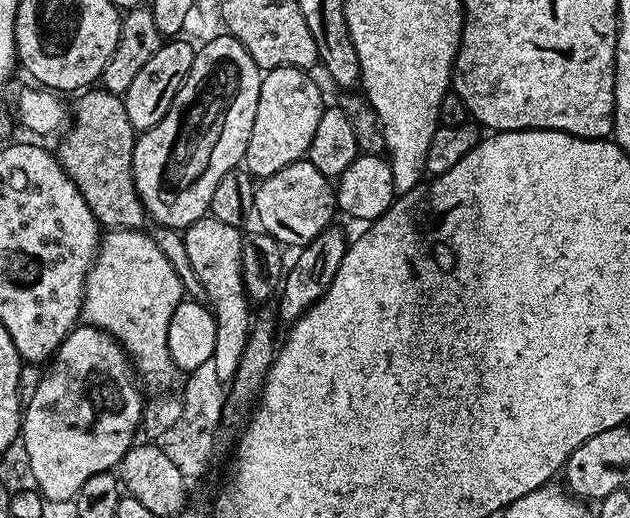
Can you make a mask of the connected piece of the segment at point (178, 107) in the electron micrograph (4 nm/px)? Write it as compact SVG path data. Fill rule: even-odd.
M230 35L214 38L214 42L199 45L190 74L182 82L170 110L152 128L143 129L137 135L132 159L134 186L144 203L144 211L152 216L161 228L183 230L209 215L210 198L218 182L227 172L241 167L246 146L250 142L250 130L254 130L254 114L258 110L258 94L262 69L250 58L250 54Z

